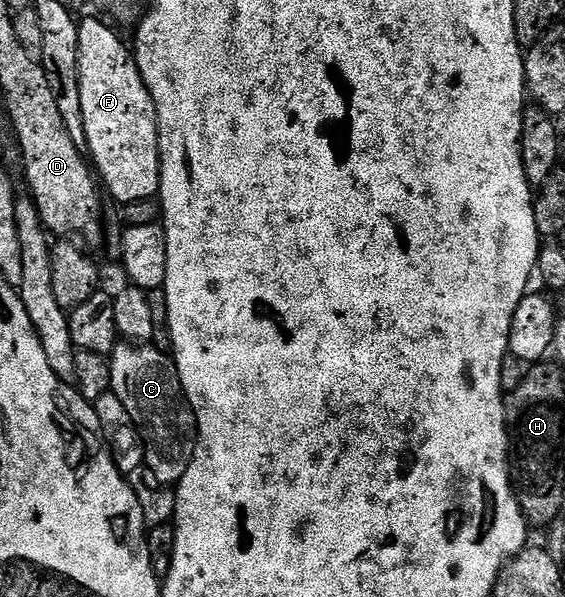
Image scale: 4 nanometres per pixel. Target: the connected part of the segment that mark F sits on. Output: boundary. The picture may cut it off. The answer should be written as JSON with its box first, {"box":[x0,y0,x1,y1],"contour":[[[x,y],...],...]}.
{"box":[78,17,162,201],"contour":[[[86,17],[81,18],[78,26],[83,123],[87,138],[102,137],[96,169],[108,193],[110,188],[111,195],[118,201],[142,201],[145,197],[153,198],[160,183],[162,155],[158,147],[158,110],[131,46],[125,45],[113,29],[115,26],[110,25],[105,25],[98,17]]]}

